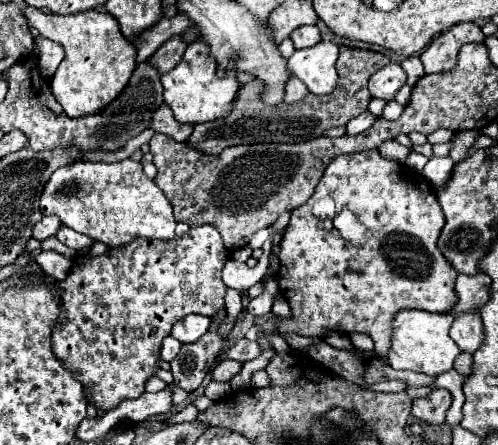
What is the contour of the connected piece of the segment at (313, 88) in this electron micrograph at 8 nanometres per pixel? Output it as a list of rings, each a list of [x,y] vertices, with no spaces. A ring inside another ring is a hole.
[[[320,42],[312,48],[296,50],[288,60],[288,72],[300,78],[310,92],[330,94],[336,86],[336,58],[338,46],[334,42]]]

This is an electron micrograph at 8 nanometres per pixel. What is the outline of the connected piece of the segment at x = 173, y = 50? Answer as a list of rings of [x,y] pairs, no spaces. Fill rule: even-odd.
[[[174,36],[170,38],[168,42],[164,42],[152,56],[152,64],[160,70],[160,74],[172,70],[178,62],[180,62],[180,56],[184,54],[184,48],[186,48],[186,42],[182,42],[180,36]]]

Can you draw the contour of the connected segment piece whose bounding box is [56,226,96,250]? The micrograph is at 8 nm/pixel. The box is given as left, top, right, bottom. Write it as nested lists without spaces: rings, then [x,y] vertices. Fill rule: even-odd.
[[[62,226],[60,230],[58,230],[58,240],[60,242],[64,242],[66,246],[70,246],[70,248],[74,248],[74,250],[82,250],[82,248],[92,248],[96,242],[90,238],[90,236],[84,236],[84,234],[80,234],[80,232],[76,232],[76,230],[72,230],[72,228],[68,228],[68,226]]]

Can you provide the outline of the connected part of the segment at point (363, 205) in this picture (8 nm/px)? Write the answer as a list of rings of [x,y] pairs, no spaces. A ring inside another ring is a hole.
[[[376,148],[338,156],[324,170],[312,198],[292,210],[290,222],[280,240],[280,268],[276,272],[276,282],[280,286],[280,296],[284,296],[290,306],[292,316],[282,318],[270,312],[256,316],[254,324],[264,326],[266,322],[274,322],[278,334],[318,338],[328,332],[362,332],[374,340],[374,352],[384,356],[384,352],[392,346],[392,320],[396,312],[406,308],[452,312],[456,306],[454,282],[458,272],[444,260],[444,254],[438,248],[442,228],[444,212],[430,182],[420,172],[384,158]],[[327,204],[332,204],[332,214],[324,216],[323,209]]]

